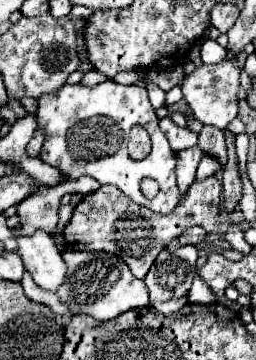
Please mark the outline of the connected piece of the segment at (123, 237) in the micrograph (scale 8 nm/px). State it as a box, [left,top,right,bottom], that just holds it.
[64,175,222,279]

